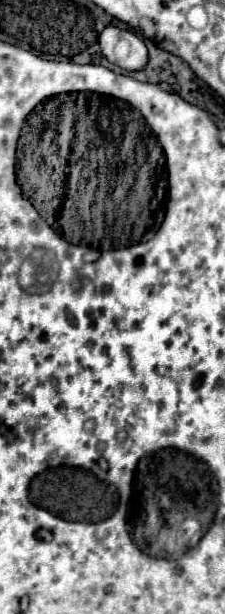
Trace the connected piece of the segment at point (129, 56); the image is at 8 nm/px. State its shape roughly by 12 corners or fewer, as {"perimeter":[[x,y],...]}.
{"perimeter":[[107,26],[103,56],[119,68],[141,70],[147,48],[131,30]]}

